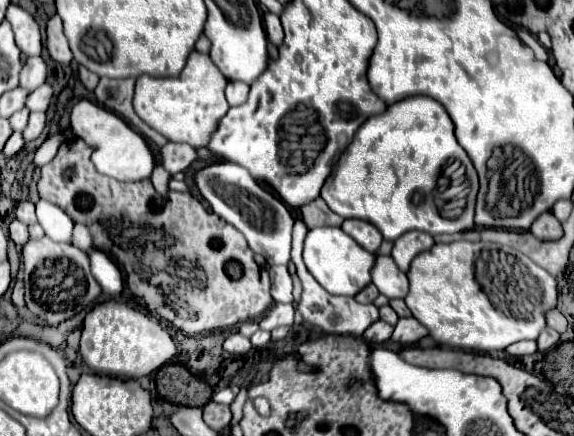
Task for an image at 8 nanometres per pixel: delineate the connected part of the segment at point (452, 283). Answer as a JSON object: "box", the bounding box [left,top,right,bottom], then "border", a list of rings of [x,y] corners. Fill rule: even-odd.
{"box":[405,241,557,353],"border":[[[453,241],[453,243],[435,243],[431,251],[423,251],[411,261],[407,271],[411,289],[405,297],[407,307],[411,309],[413,317],[423,323],[429,335],[453,349],[475,351],[475,353],[489,353],[489,351],[503,351],[507,345],[523,339],[537,339],[539,331],[545,327],[545,313],[557,305],[557,281],[529,257],[519,253],[519,261],[527,267],[527,271],[539,281],[541,299],[535,305],[535,311],[525,319],[515,319],[503,315],[481,285],[475,279],[475,261],[481,255],[483,243],[471,241]]]}

